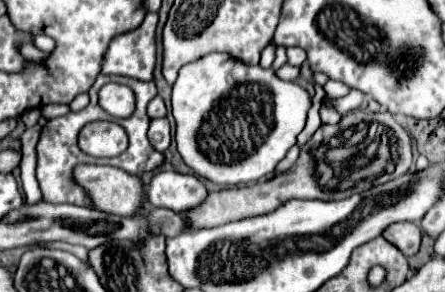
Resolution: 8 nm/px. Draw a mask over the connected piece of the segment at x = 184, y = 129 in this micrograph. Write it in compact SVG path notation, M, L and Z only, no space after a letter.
M210 53L198 61L192 61L192 63L186 63L180 73L178 73L178 79L172 87L172 115L176 119L176 143L178 143L178 153L180 157L184 159L184 163L200 177L212 181L212 183L218 183L222 187L234 187L234 185L246 185L246 183L256 183L264 177L270 177L276 169L276 165L284 159L286 151L296 143L296 137L298 133L304 129L306 125L306 115L308 115L308 109L312 105L312 99L310 95L306 93L306 89L302 89L298 83L288 83L288 81L282 81L278 77L274 77L274 69L262 69L260 65L246 65L226 53Z

